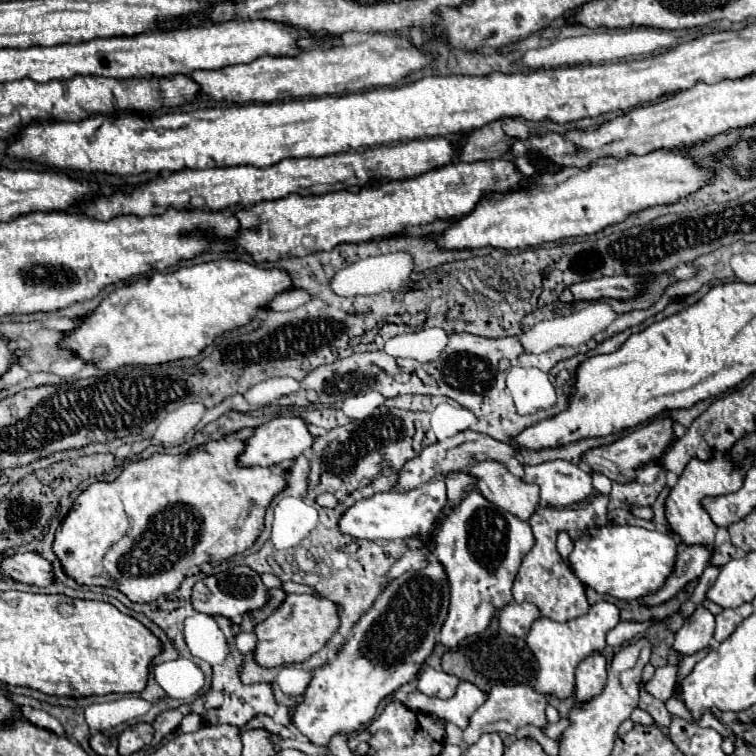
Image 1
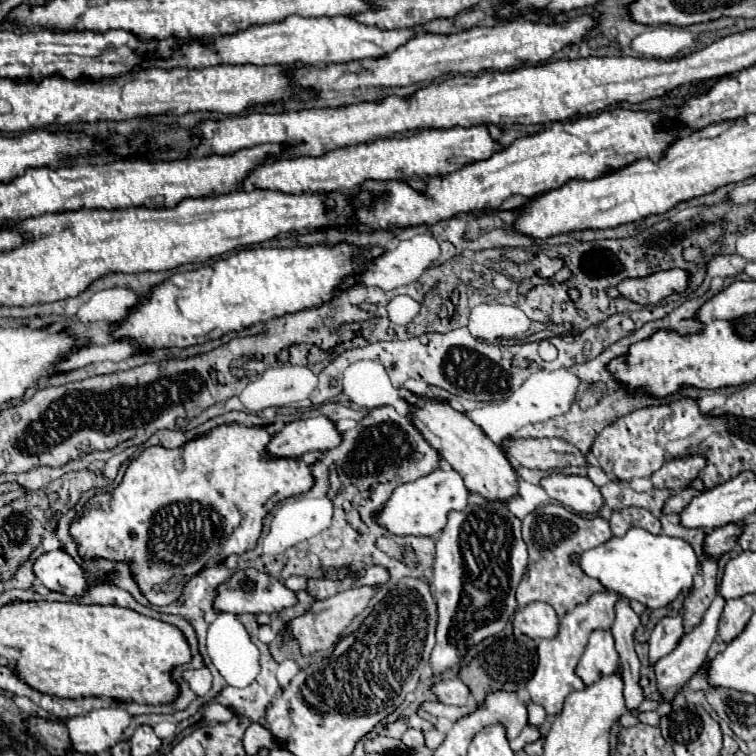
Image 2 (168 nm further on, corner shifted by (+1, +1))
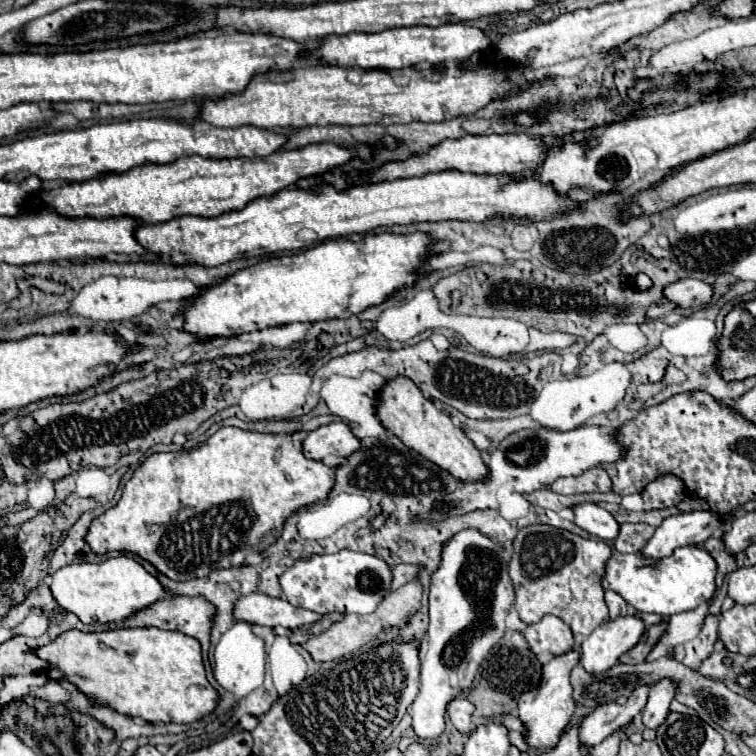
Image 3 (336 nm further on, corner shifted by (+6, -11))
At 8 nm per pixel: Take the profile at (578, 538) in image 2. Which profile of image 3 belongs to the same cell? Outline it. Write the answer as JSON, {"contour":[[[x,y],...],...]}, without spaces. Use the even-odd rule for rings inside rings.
{"contour":[[[531,524],[519,530],[513,540],[513,558],[509,564],[509,576],[515,584],[515,608],[519,618],[525,624],[533,624],[547,614],[561,618],[575,636],[589,636],[595,628],[599,628],[607,620],[607,604],[601,588],[601,572],[605,568],[605,560],[611,556],[611,546],[603,540],[589,540],[567,530],[549,526],[549,524]]]}

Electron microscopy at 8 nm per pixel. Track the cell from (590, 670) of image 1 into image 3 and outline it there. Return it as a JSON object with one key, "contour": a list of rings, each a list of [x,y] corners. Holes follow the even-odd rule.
{"contour":[[[633,614],[621,616],[613,622],[603,622],[587,638],[581,640],[581,666],[589,674],[599,674],[617,664],[619,656],[631,650],[641,634],[645,624]]]}

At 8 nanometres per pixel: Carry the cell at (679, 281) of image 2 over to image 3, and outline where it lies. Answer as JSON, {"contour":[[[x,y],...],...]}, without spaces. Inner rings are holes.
{"contour":[[[683,278],[663,288],[663,296],[681,308],[699,308],[711,300],[711,294],[711,284],[695,278]]]}

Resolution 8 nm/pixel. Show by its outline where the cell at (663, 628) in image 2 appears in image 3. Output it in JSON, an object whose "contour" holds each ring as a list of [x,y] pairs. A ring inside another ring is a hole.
{"contour":[[[643,684],[639,688],[633,690],[633,694],[629,696],[627,704],[617,704],[617,702],[609,702],[603,706],[597,706],[589,716],[585,716],[579,736],[583,744],[595,746],[601,740],[605,740],[609,734],[613,734],[617,728],[627,726],[629,720],[633,720],[633,716],[637,716],[647,702],[647,694],[649,694],[649,684]]]}

